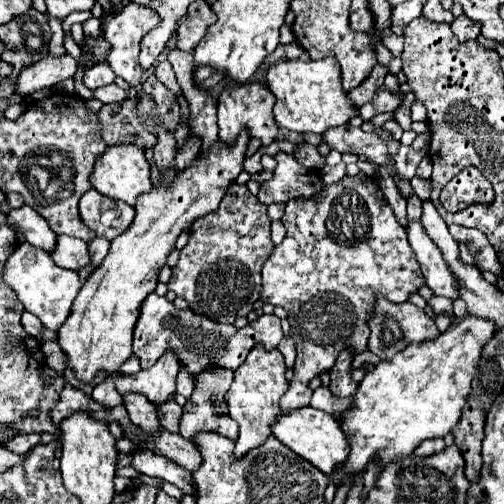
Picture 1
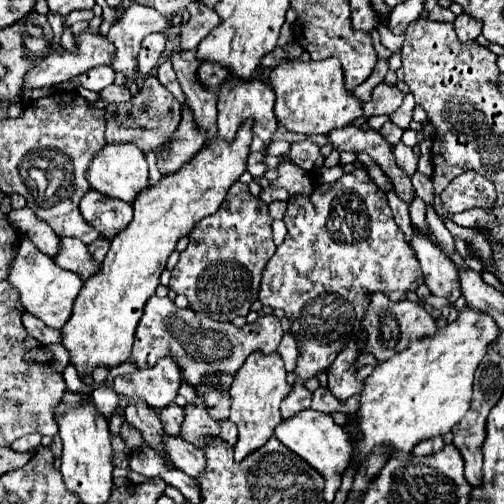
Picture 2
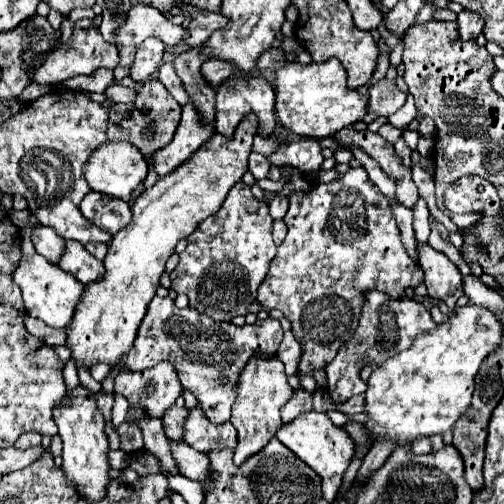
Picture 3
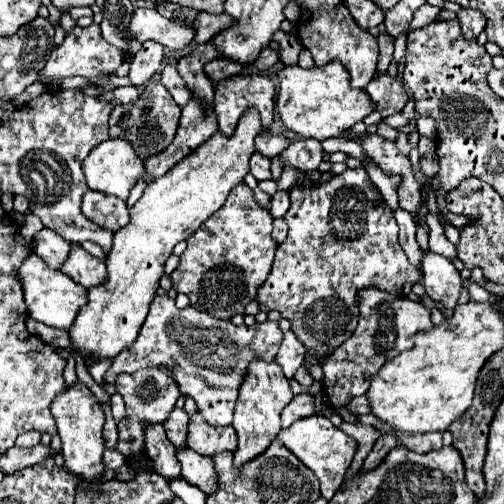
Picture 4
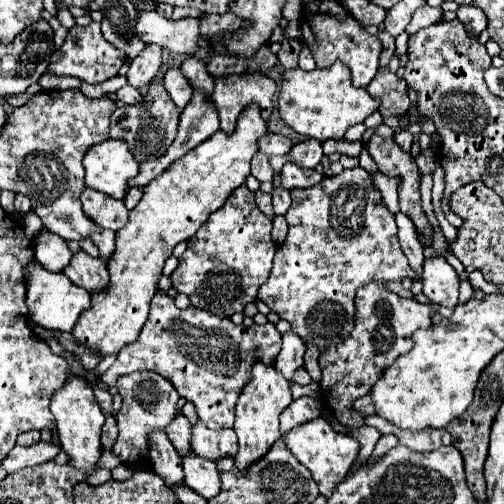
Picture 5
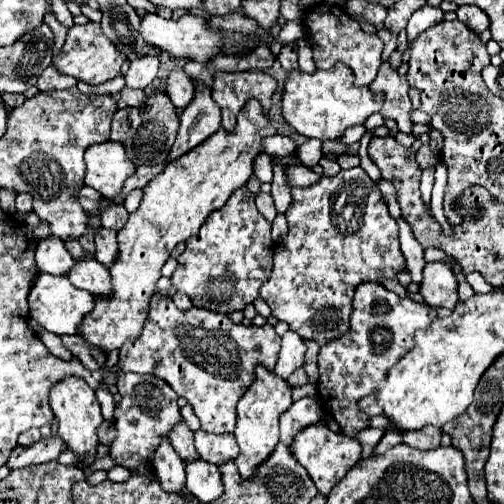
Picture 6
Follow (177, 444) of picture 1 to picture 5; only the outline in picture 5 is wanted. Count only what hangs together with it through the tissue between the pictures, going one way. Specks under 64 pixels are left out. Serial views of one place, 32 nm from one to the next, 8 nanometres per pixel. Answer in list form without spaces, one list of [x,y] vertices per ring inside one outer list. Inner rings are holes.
[[[196,454],[182,456],[182,464],[186,474],[184,484],[188,484],[188,488],[192,488],[204,500],[210,500],[220,494],[220,474],[216,470],[216,464]]]

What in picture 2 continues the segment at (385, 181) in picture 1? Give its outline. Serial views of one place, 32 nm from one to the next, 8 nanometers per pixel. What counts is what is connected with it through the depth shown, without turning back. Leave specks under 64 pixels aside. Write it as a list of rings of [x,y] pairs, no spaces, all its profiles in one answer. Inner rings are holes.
[[[388,192],[388,202],[390,202],[390,208],[392,208],[392,214],[394,214],[394,220],[396,224],[400,226],[400,230],[404,232],[406,236],[406,244],[410,244],[412,240],[412,220],[410,220],[410,212],[408,212],[408,206],[402,204],[402,200],[396,196],[396,192]]]

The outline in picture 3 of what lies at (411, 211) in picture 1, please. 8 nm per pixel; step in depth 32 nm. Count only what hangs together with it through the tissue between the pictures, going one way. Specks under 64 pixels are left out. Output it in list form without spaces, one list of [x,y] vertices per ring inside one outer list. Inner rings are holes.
[[[420,198],[420,200],[418,200],[418,204],[412,208],[412,212],[414,212],[414,230],[416,230],[416,234],[426,236],[426,234],[430,232],[430,226],[428,226],[430,212],[428,212],[426,202]]]

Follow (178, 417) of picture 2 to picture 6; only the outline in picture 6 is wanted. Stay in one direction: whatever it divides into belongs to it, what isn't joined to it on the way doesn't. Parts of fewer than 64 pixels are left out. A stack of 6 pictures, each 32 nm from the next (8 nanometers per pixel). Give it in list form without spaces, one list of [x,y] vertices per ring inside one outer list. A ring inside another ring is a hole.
[[[180,422],[170,436],[170,444],[176,450],[176,454],[184,460],[184,462],[194,462],[200,460],[200,454],[194,448],[194,434],[188,430],[186,422]]]

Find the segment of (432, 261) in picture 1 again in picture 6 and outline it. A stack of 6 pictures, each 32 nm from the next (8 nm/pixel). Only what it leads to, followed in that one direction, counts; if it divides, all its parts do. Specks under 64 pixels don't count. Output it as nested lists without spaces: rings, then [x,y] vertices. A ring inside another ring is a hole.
[[[432,262],[424,268],[424,280],[418,290],[430,308],[452,310],[458,304],[458,282],[444,262]]]

